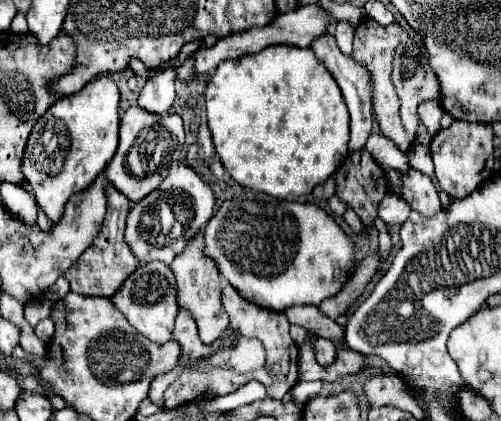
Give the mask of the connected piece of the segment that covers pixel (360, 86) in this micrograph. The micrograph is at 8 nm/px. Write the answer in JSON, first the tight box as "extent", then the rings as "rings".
{"extent":[311,35,373,150],"rings":[[[325,35],[325,37],[319,37],[317,41],[313,41],[311,45],[315,57],[331,71],[331,75],[335,77],[341,93],[343,93],[343,99],[347,103],[347,109],[349,109],[350,116],[350,139],[349,150],[359,149],[359,147],[365,147],[365,141],[371,133],[371,123],[373,123],[373,103],[371,103],[371,77],[369,77],[369,71],[361,65],[361,63],[355,63],[351,57],[343,55],[335,43],[335,37],[331,35]]]}

